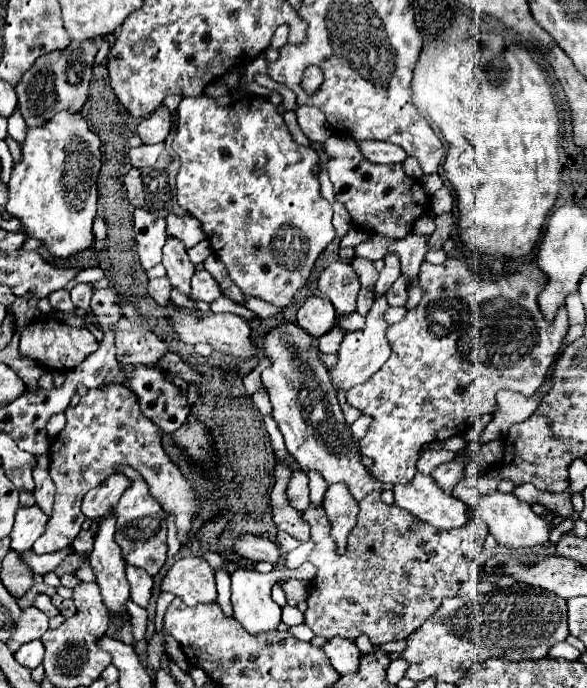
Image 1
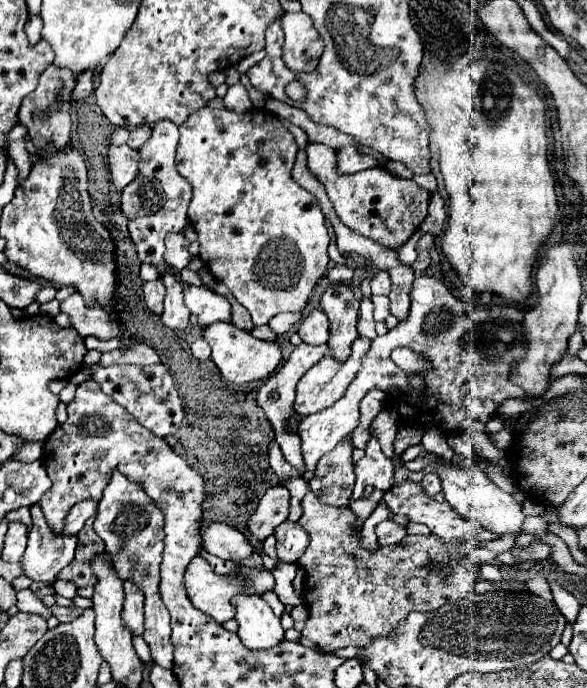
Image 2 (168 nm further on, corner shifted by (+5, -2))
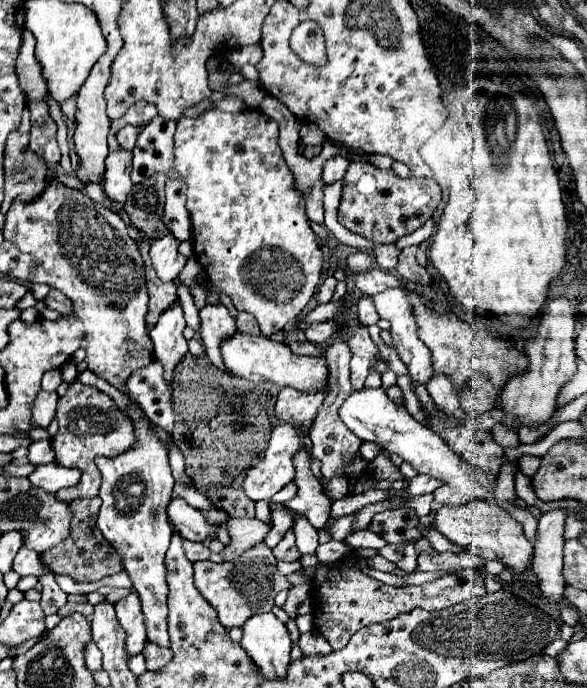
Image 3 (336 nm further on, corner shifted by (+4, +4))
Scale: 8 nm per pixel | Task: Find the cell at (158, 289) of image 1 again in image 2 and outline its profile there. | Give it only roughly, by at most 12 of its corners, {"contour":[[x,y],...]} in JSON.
{"contour":[[161,279],[143,283],[149,311],[161,315],[165,285]]}

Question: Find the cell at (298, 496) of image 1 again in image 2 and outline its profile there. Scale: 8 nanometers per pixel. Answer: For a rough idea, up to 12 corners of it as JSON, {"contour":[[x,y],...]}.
{"contour":[[267,489],[249,517],[249,533],[265,541],[289,515],[289,491]]}

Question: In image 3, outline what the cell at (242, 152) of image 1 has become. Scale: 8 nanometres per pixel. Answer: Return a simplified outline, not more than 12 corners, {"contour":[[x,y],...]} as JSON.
{"contour":[[258,109],[176,125],[194,255],[270,337],[324,267]]}

